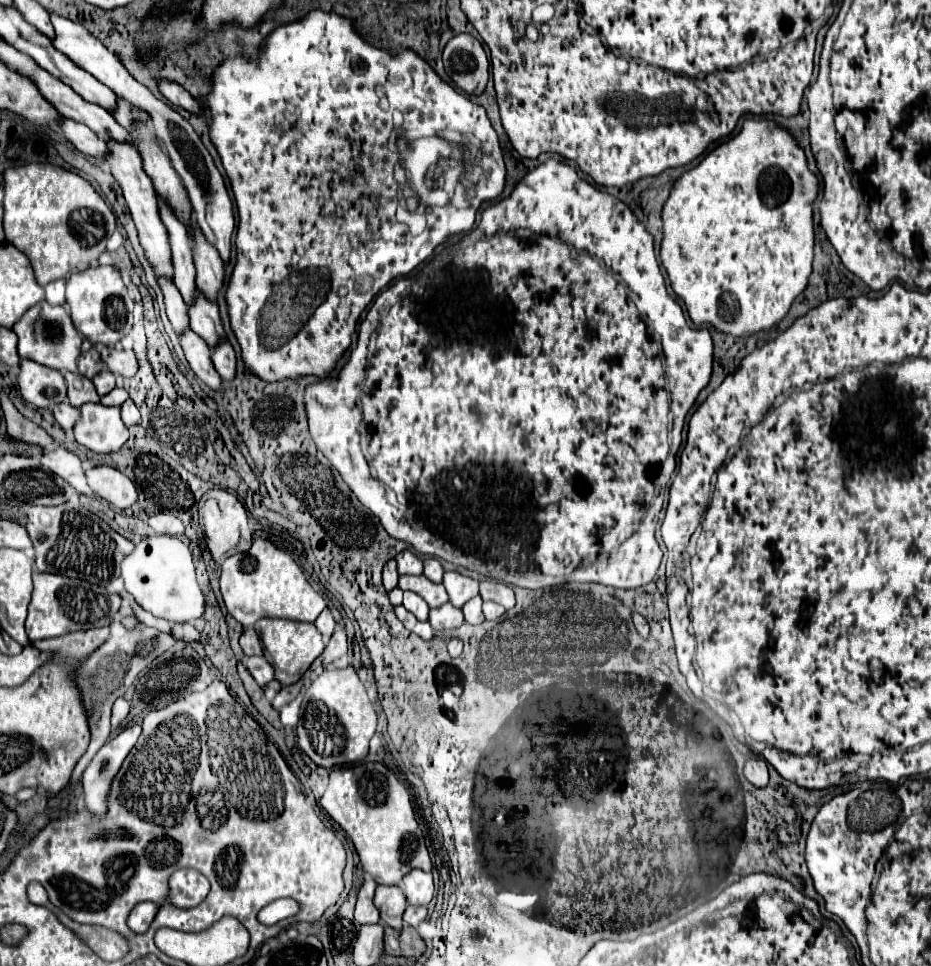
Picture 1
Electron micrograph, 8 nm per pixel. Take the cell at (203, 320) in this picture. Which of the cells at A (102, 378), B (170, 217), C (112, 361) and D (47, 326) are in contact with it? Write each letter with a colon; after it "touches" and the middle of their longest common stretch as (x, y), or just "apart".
A: apart
B: touches (193, 297)
C: apart
D: apart

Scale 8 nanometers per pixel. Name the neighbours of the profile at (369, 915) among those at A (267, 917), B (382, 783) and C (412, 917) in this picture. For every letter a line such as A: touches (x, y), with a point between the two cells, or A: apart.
A: apart
B: touches (371, 876)
C: apart

